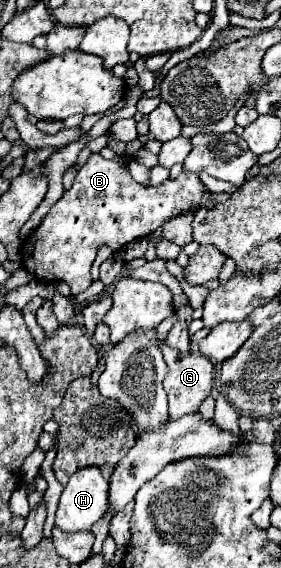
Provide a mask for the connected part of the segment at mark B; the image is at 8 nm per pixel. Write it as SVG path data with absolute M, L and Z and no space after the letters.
M92 153L86 164L78 170L70 190L64 192L58 204L52 206L38 226L38 236L26 238L22 260L30 274L48 282L64 280L70 284L76 296L92 284L90 266L100 244L108 244L114 252L118 252L128 242L152 234L164 222L182 216L200 204L210 206L216 204L216 200L196 174L182 172L174 180L166 180L160 186L148 188L134 182L128 168L124 168L120 162Z

